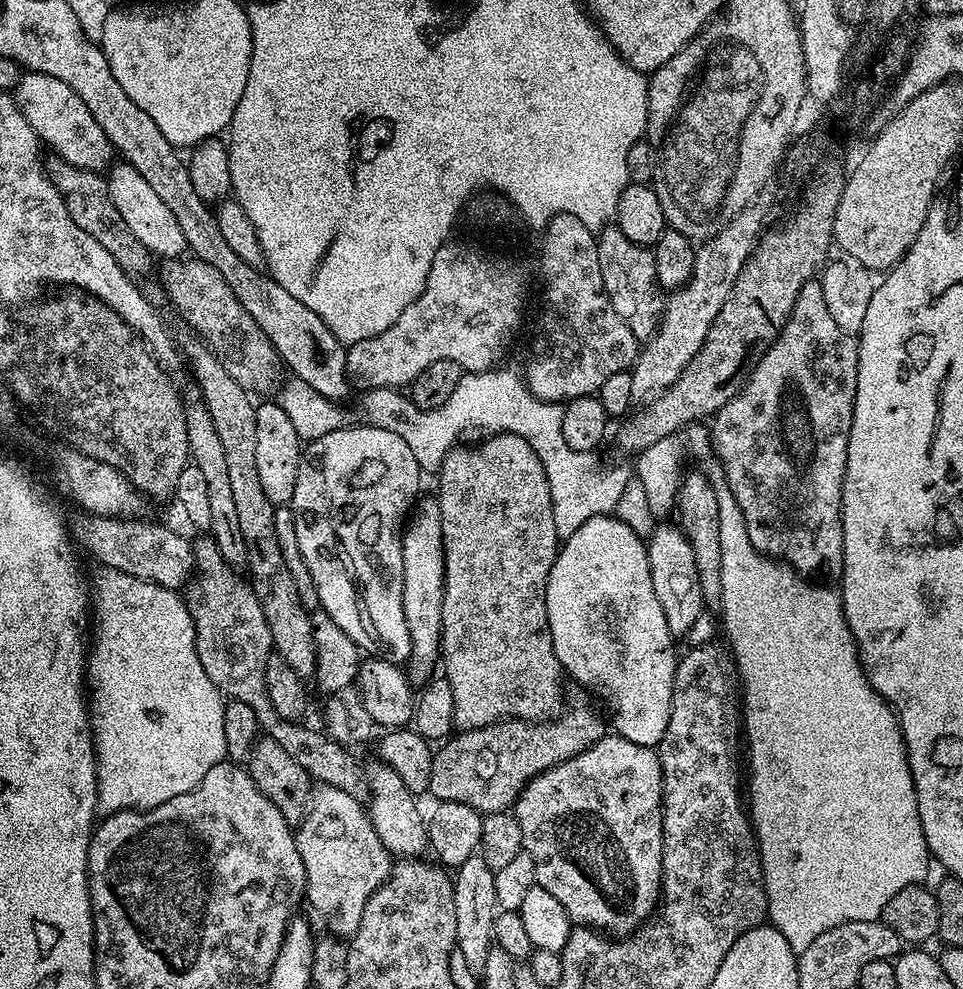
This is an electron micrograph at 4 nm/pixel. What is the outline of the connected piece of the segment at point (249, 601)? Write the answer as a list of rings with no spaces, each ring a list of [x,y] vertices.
[[[211,538],[195,541],[194,575],[186,588],[186,603],[196,631],[198,662],[202,662],[202,670],[206,670],[206,678],[210,678],[210,682],[214,682],[216,689],[228,700],[246,702],[246,706],[254,710],[263,735],[274,738],[274,742],[278,742],[278,746],[282,746],[282,750],[286,750],[286,754],[290,754],[290,758],[294,758],[294,762],[298,762],[298,766],[302,766],[302,770],[306,770],[313,781],[329,784],[338,790],[346,790],[346,794],[350,794],[350,798],[355,800],[367,801],[370,793],[365,765],[360,765],[348,753],[351,751],[346,750],[345,745],[338,743],[323,731],[311,732],[310,729],[303,728],[305,726],[303,723],[278,718],[274,705],[266,694],[266,662],[274,652],[270,626],[266,626],[266,614],[262,614],[262,606],[258,606],[258,598],[254,594],[251,583],[241,573],[240,577],[236,572],[239,571],[222,558],[218,546]]]

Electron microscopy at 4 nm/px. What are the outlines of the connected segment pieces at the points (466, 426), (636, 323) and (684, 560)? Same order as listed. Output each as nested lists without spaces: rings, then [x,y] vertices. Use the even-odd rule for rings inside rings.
[[[502,368],[461,373],[454,394],[441,407],[430,411],[422,410],[399,389],[369,389],[361,395],[360,422],[406,442],[424,470],[439,469],[442,461],[461,441],[476,442],[502,432],[521,436],[538,454],[546,470],[554,526],[560,537],[567,538],[582,526],[582,522],[617,511],[616,507],[628,488],[628,472],[620,464],[608,464],[603,468],[596,452],[570,450],[566,438],[562,438],[563,407],[550,400],[539,400],[517,373],[516,376]]]
[[[608,226],[598,236],[598,258],[602,266],[602,282],[618,318],[630,326],[634,338],[646,342],[656,335],[656,327],[664,314],[665,289],[660,287],[656,273],[656,257],[651,247],[630,242],[615,226]]]
[[[664,524],[652,532],[652,537],[647,537],[648,561],[650,562],[650,578],[654,582],[654,594],[658,597],[658,603],[662,606],[662,614],[666,614],[666,626],[670,626],[673,637],[684,636],[700,620],[700,615],[706,612],[702,586],[698,578],[698,566],[694,562],[694,550],[690,542],[684,537],[679,527]]]

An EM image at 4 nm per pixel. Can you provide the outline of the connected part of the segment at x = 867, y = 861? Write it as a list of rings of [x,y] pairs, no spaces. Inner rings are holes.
[[[703,423],[690,424],[675,436],[658,438],[654,446],[646,446],[635,457],[636,476],[640,479],[640,488],[644,491],[644,500],[648,503],[649,510],[656,516],[666,515],[671,508],[673,511],[682,479],[680,467],[684,464],[684,451],[692,452],[693,458],[700,460],[699,467],[706,470],[708,481],[713,484],[718,494],[720,545],[724,567],[719,611],[724,612],[724,632],[732,643],[730,656],[734,661],[739,683],[742,685],[742,696],[744,692],[744,724],[748,727],[748,764],[752,767],[752,777],[748,780],[749,786],[752,787],[750,823],[752,831],[756,833],[756,847],[760,849],[760,865],[764,871],[764,889],[768,899],[767,919],[771,927],[777,928],[790,942],[793,950],[799,954],[806,950],[806,946],[810,946],[810,942],[814,942],[814,938],[818,938],[818,934],[826,934],[826,930],[834,926],[842,926],[846,922],[879,921],[886,902],[890,902],[890,898],[894,898],[898,890],[906,890],[906,886],[914,886],[925,879],[923,876],[928,872],[930,853],[918,814],[914,778],[908,765],[908,747],[904,745],[904,736],[900,732],[900,724],[896,721],[892,705],[886,703],[884,697],[872,689],[867,671],[860,663],[860,649],[848,625],[844,613],[844,600],[839,591],[835,587],[823,588],[820,584],[811,584],[813,582],[811,579],[801,576],[790,565],[782,564],[770,556],[760,555],[758,549],[750,542],[744,515],[738,502],[732,497],[728,483],[724,481],[724,469],[720,467],[712,451],[710,432]]]

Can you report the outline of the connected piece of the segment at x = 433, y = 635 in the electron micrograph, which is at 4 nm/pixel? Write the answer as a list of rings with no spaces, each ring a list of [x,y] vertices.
[[[435,499],[419,501],[418,507],[411,513],[402,537],[402,578],[404,593],[402,594],[402,610],[406,614],[406,626],[410,630],[412,650],[411,659],[407,661],[406,672],[413,681],[424,682],[433,675],[432,667],[437,667],[437,657],[442,652],[442,602],[444,601],[444,543],[442,542],[442,518],[440,505]]]

